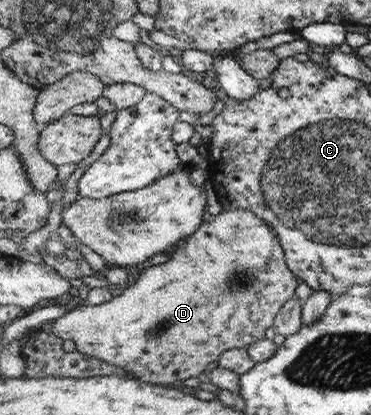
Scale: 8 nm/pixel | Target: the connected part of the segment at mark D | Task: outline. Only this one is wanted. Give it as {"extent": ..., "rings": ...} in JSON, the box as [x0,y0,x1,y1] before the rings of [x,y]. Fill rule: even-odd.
{"extent":[51,210,300,387],"rings":[[[222,210],[217,215],[212,216],[209,221],[203,222],[194,234],[184,239],[184,242],[170,256],[170,259],[157,266],[146,266],[143,269],[139,280],[127,288],[121,296],[116,296],[112,301],[102,305],[72,307],[68,315],[61,317],[51,324],[51,330],[66,341],[74,341],[77,349],[82,353],[87,353],[92,357],[97,357],[102,361],[107,361],[112,365],[117,365],[125,370],[125,373],[133,377],[141,377],[146,382],[153,384],[168,385],[174,383],[175,387],[180,386],[180,382],[190,377],[197,377],[200,373],[207,370],[208,363],[216,361],[220,354],[232,348],[240,349],[247,347],[251,343],[258,342],[264,338],[264,332],[268,327],[274,326],[275,318],[279,311],[295,295],[296,286],[300,279],[296,277],[295,272],[286,264],[286,252],[279,242],[279,235],[271,224],[266,223],[259,215],[250,210]]]}

